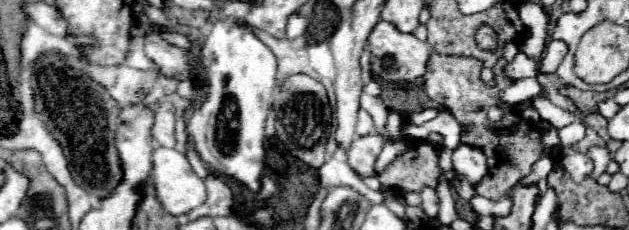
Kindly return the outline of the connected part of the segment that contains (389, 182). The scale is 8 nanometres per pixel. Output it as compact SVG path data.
M426 140L408 142L406 152L396 156L384 170L378 172L378 180L386 190L412 190L422 192L424 186L436 188L442 176L438 160L426 160L424 156L440 156L440 146Z

